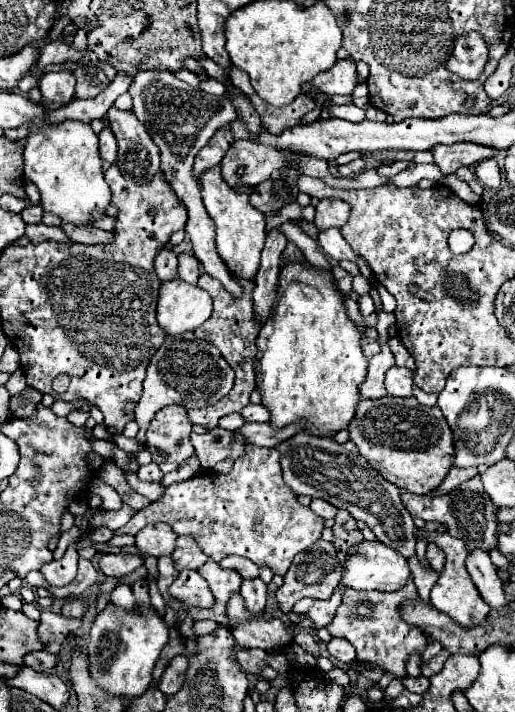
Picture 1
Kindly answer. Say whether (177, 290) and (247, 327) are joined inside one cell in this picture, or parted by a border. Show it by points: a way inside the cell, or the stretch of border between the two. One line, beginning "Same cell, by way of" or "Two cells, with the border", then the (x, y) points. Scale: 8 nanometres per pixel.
Two cells, with the border (194, 332), (212, 315), (212, 297), (207, 291), (197, 285)

